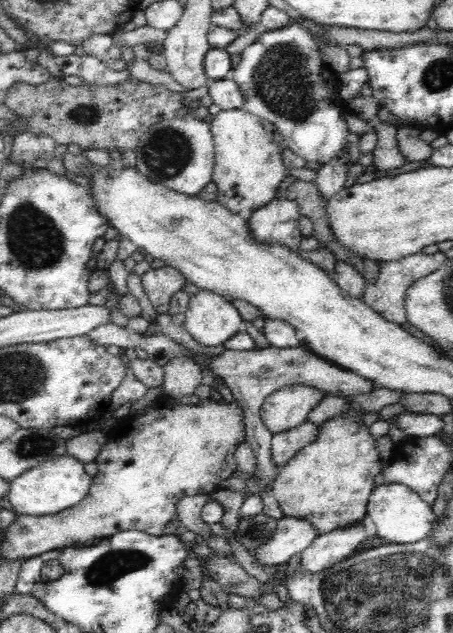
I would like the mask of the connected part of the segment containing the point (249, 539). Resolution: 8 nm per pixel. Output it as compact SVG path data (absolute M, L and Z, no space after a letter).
M263 510L253 518L238 518L238 527L234 531L236 541L250 554L256 555L256 551L266 544L274 531L277 531L279 521L268 516Z

